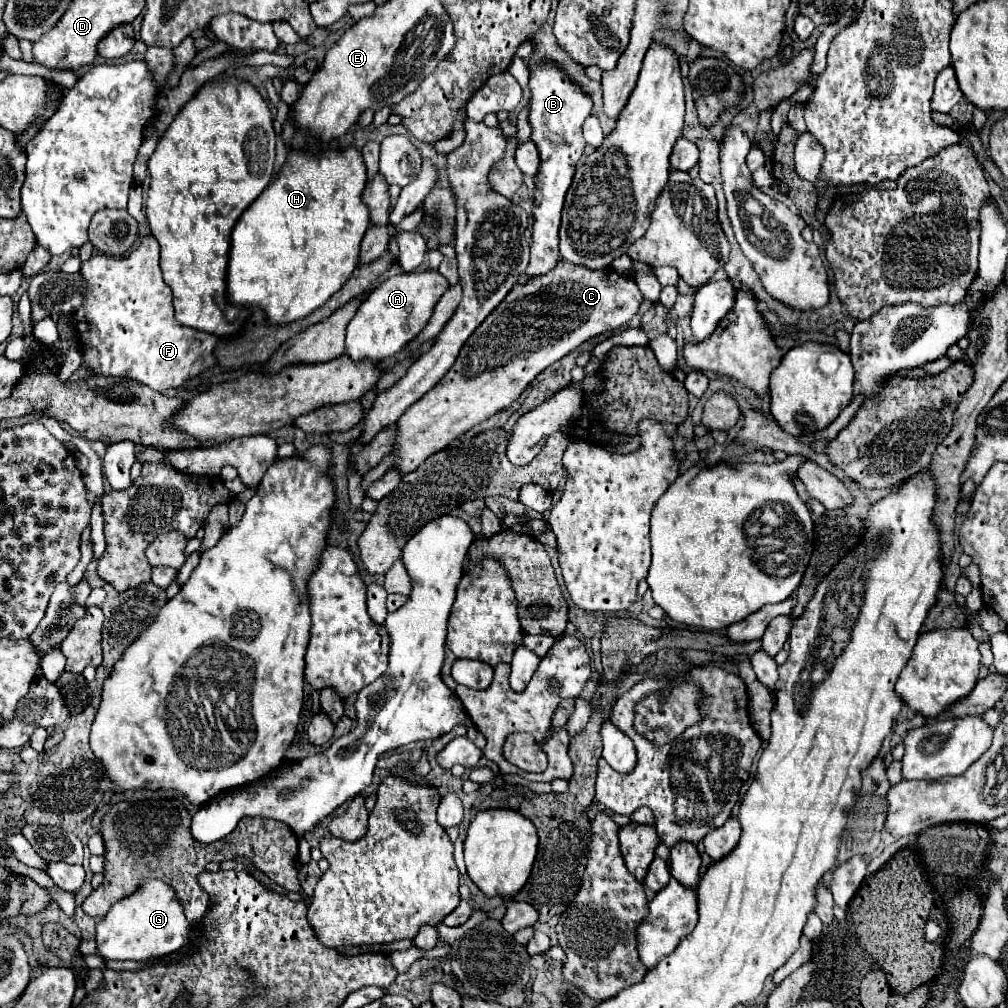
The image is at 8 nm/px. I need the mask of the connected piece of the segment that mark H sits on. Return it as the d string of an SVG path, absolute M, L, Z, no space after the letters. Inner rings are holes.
M347 146L345 150L337 150L337 152L299 152L299 150L289 150L285 164L281 166L277 178L267 186L267 190L241 214L241 218L237 220L233 234L231 234L231 254L229 254L229 274L227 274L227 288L229 288L229 300L237 306L259 306L265 310L267 314L267 322L277 322L277 324L285 324L291 320L299 320L305 318L305 314L311 314L313 310L317 310L319 306L323 306L331 294L335 294L351 276L351 272L357 268L359 264L359 248L361 248L361 240L365 236L365 230L369 228L369 210L365 208L365 202L361 200L363 188L367 182L367 168L365 162L361 158L361 150L357 150L355 146Z

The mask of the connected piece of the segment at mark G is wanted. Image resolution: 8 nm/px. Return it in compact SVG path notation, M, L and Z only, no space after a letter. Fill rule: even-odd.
M145 880L129 898L115 902L97 924L97 952L109 960L145 962L177 952L189 940L189 922L175 890L163 880Z

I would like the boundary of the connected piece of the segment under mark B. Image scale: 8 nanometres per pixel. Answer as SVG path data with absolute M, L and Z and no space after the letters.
M545 62L537 66L529 80L531 88L531 104L529 104L529 124L531 124L531 140L539 150L539 170L535 174L535 190L533 190L533 242L531 242L531 260L521 276L521 284L551 272L561 260L559 254L559 224L565 192L571 186L575 166L579 164L585 148L585 138L581 134L581 124L591 114L591 98L567 76L563 76L553 62Z

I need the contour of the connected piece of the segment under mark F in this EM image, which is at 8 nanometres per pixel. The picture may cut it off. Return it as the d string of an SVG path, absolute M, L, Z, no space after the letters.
M151 234L143 236L139 246L127 256L91 256L87 262L81 264L79 274L85 280L85 292L83 304L71 314L71 322L79 336L79 348L83 352L81 366L91 370L95 376L117 374L119 378L137 380L153 390L169 390L217 366L213 354L217 338L205 332L195 332L177 322L173 314L173 294L163 282L159 270L159 242Z

